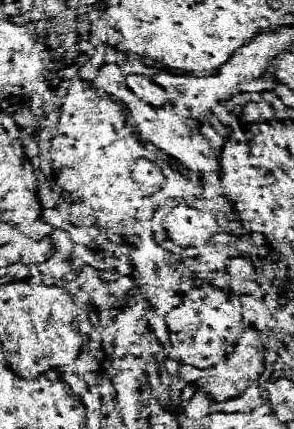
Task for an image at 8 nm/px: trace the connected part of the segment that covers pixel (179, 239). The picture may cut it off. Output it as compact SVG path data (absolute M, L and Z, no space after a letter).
M177 204L171 212L167 226L169 240L177 246L197 246L205 242L215 230L215 218L211 210L197 210L187 204Z

